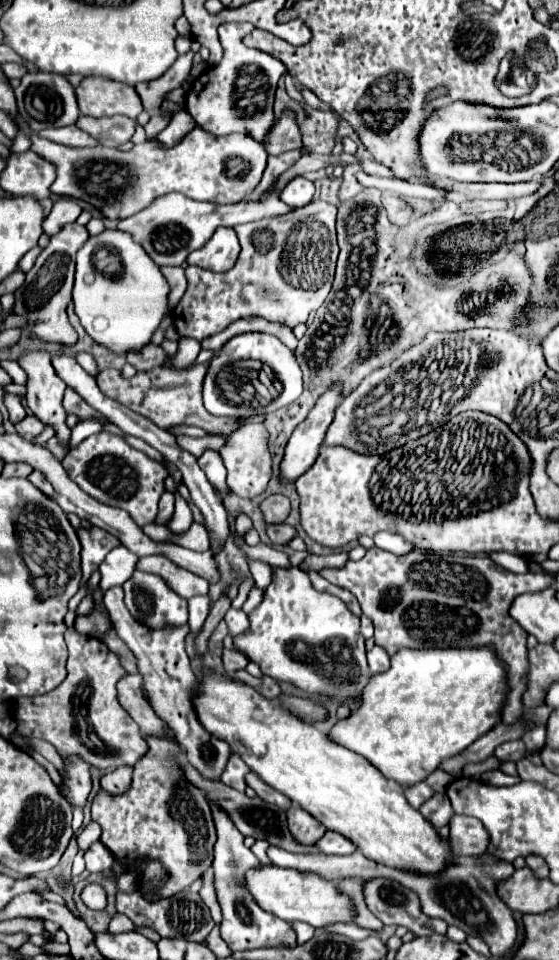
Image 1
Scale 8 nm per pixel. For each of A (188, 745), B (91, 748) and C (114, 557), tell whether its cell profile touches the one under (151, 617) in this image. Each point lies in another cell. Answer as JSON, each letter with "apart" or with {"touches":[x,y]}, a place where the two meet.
{"A":{"touches":[139,621]},"B":"apart","C":{"touches":[129,577]}}

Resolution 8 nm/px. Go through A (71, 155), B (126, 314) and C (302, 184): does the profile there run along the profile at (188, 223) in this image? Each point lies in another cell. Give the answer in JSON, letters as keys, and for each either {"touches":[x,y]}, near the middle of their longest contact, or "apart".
{"A":{"touches":[186,197]},"B":{"touches":[140,245]},"C":{"touches":[284,201]}}

